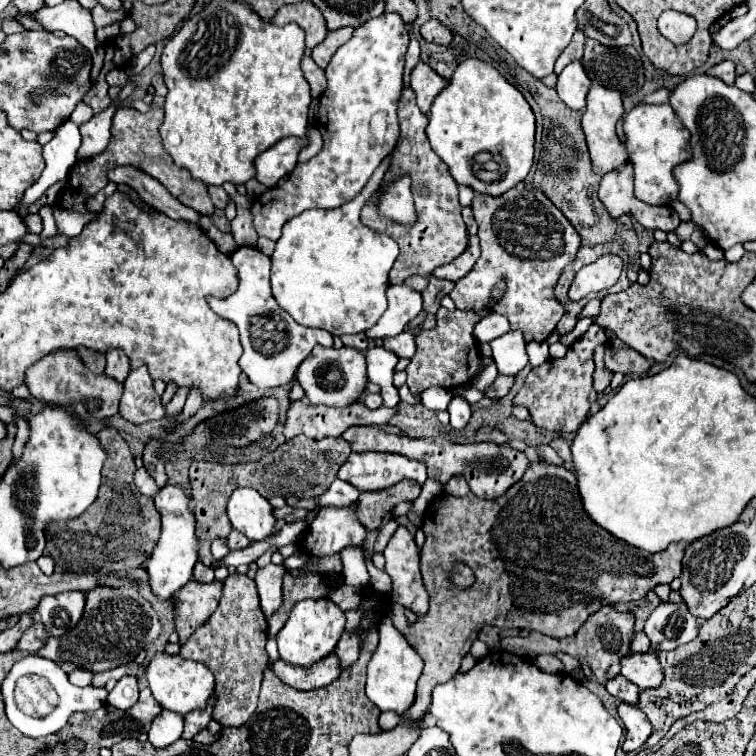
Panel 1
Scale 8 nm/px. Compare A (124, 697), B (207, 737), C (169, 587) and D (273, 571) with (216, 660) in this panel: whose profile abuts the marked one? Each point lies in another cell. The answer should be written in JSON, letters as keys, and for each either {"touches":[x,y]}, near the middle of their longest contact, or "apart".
{"A":"apart","B":{"touches":[218,722]},"C":"apart","D":{"touches":[258,599]}}

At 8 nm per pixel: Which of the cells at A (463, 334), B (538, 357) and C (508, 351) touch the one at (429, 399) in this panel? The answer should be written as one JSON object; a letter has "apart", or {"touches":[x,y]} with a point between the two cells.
{"A":{"touches":[436,386]},"B":"apart","C":"apart"}

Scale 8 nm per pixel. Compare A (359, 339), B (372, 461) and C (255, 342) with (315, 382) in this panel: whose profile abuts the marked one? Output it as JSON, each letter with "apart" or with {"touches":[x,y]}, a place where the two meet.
{"A":{"touches":[354,348]},"B":"apart","C":{"touches":[309,354]}}

